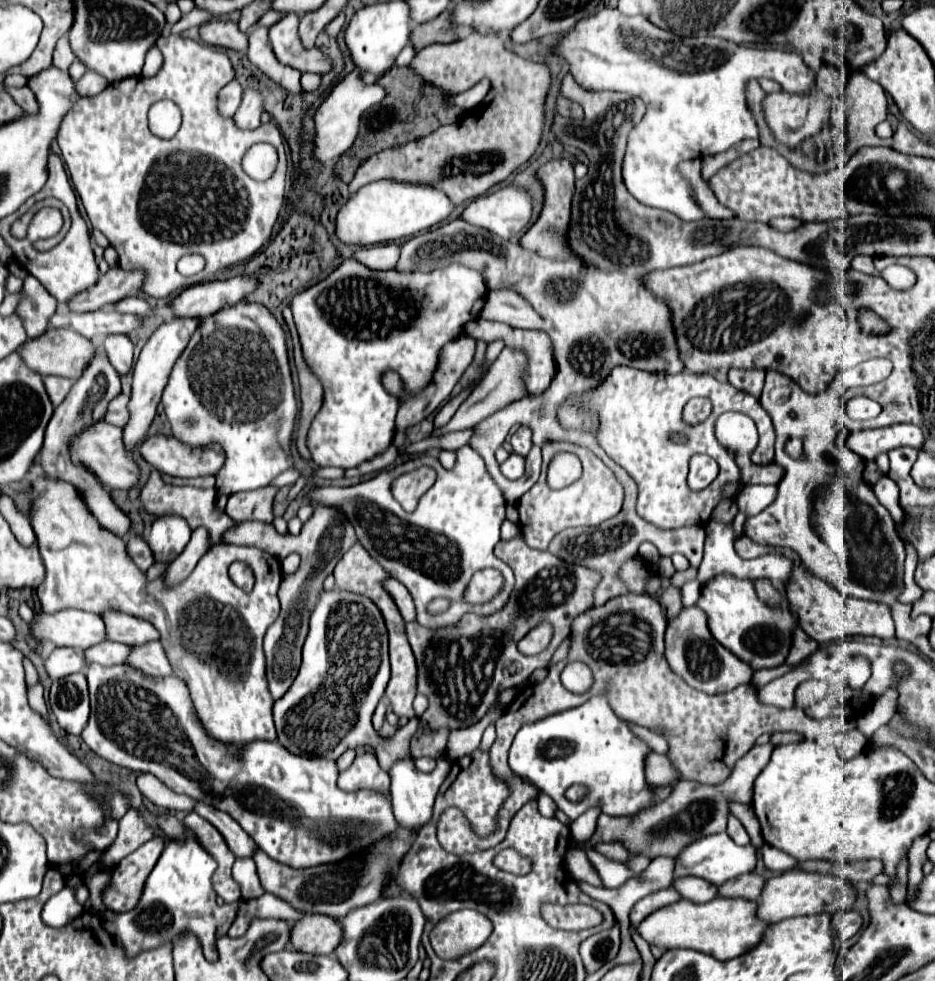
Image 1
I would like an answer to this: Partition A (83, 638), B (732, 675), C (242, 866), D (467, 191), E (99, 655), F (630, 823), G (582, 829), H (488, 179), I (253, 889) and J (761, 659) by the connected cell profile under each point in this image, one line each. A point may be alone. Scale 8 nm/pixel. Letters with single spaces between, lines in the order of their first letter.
A
B
C I
D H
E
F
G
J

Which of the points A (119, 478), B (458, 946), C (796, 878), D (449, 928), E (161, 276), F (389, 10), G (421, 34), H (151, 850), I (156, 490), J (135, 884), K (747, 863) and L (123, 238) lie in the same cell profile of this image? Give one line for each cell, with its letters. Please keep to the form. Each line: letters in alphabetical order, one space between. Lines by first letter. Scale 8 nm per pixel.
A
B D
C
E L
F
G
H J
I
K

